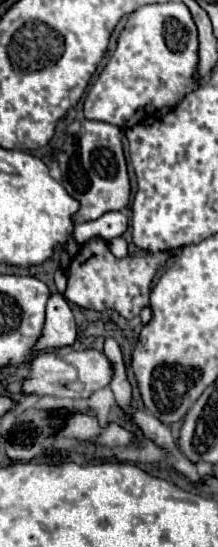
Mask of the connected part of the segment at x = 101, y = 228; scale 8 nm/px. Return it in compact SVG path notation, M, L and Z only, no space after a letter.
M106 212L104 216L100 216L96 220L78 224L74 230L74 238L80 244L84 244L92 238L104 238L108 242L116 236L122 236L126 228L128 228L128 218L124 216L124 212Z

